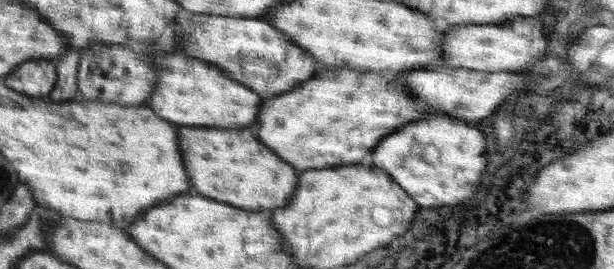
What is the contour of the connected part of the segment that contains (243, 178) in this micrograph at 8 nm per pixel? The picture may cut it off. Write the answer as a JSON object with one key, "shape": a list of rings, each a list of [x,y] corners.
{"shape":[[[179,128],[179,142],[183,160],[187,162],[185,170],[189,172],[193,182],[193,190],[207,198],[215,198],[243,210],[260,212],[259,208],[269,210],[285,206],[297,188],[299,176],[295,168],[283,162],[273,150],[265,148],[265,144],[259,142],[257,134],[253,136],[251,128],[241,128],[239,132],[221,132],[219,128]]]}

